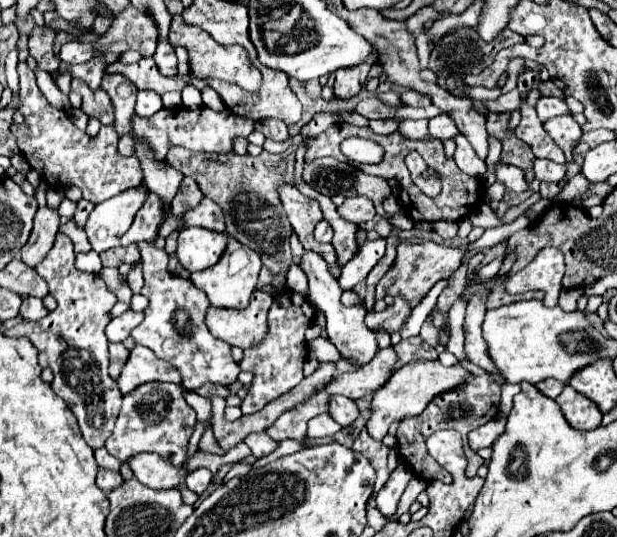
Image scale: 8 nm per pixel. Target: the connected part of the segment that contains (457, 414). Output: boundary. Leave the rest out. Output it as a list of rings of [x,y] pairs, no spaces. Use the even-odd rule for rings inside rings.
[[[472,376],[468,378],[468,382],[464,382],[464,386],[458,386],[458,390],[448,390],[448,394],[438,394],[420,416],[414,418],[404,418],[398,426],[396,432],[396,440],[400,446],[400,456],[404,462],[408,462],[408,466],[412,466],[414,474],[426,482],[434,482],[434,480],[442,480],[442,482],[450,482],[450,474],[428,454],[426,450],[426,438],[432,436],[436,430],[458,430],[464,438],[464,450],[466,450],[466,458],[468,458],[468,466],[466,466],[466,476],[472,478],[476,476],[476,470],[484,464],[484,460],[468,446],[468,432],[472,432],[474,428],[494,420],[498,416],[498,406],[500,406],[500,386],[496,382],[492,382],[488,376]]]

